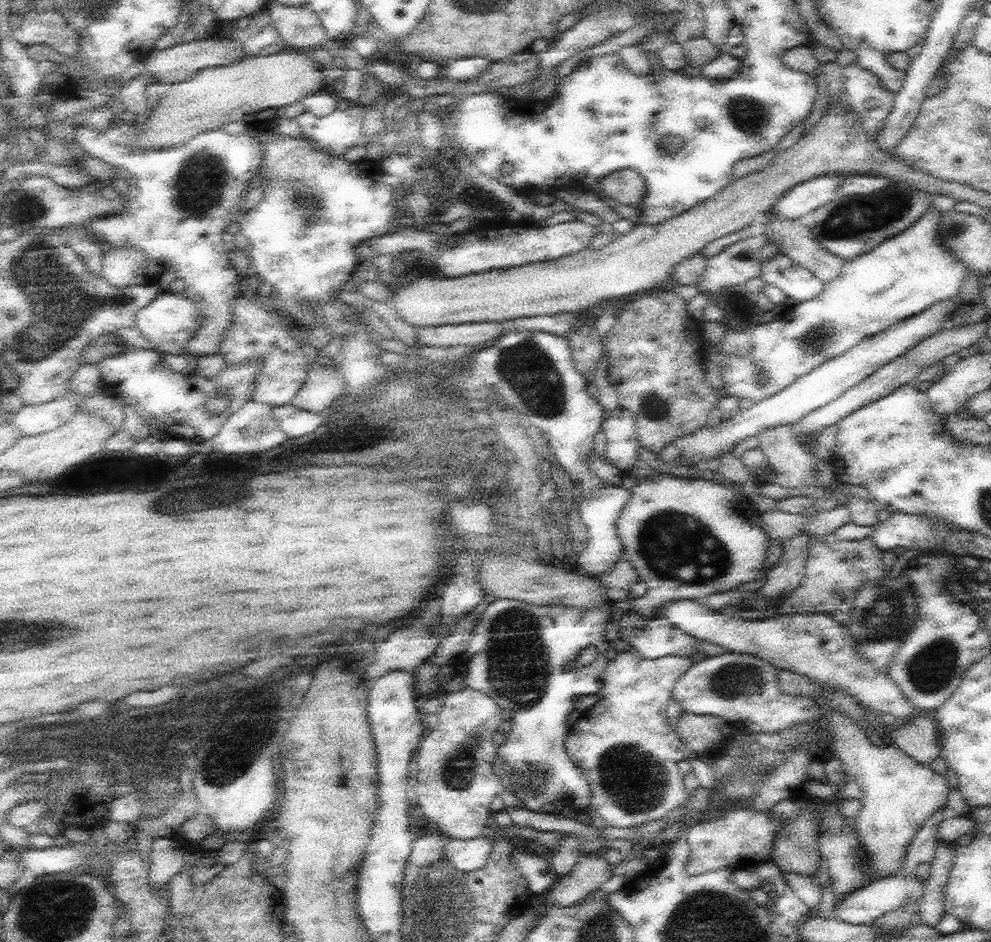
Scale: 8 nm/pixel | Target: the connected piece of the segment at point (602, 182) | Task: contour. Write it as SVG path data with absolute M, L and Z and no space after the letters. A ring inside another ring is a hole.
M625 168L599 180L600 190L616 202L634 208L642 206L647 193L646 179L636 169Z

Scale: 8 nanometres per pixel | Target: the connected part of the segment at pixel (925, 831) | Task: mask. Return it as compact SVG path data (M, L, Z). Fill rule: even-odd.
M937 816L934 820L926 820L924 824L920 827L920 830L917 832L917 835L912 839L910 846L908 847L907 857L904 863L904 866L901 868L900 874L917 874L916 866L920 863L929 862L931 863L935 859L935 852L938 844L938 832L933 830L933 823L939 818Z

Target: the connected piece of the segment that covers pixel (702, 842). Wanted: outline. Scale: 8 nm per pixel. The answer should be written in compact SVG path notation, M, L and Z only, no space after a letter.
M735 803L732 808L728 806L725 814L708 821L698 821L700 824L696 824L694 830L690 828L687 832L690 854L686 870L690 877L719 869L737 871L741 868L754 868L770 861L777 832L786 819L782 817L772 819L769 814L769 810L756 810L752 804L742 806Z

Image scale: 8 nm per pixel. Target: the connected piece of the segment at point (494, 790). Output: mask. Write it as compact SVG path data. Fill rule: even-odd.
M469 687L442 697L438 716L436 728L424 735L416 752L418 809L422 811L426 823L438 824L442 836L448 839L472 840L478 838L484 833L484 829L492 825L491 804L494 797L504 789L501 780L494 772L493 760L496 758L499 746L492 741L492 736L498 733L498 726L508 716L495 698Z

